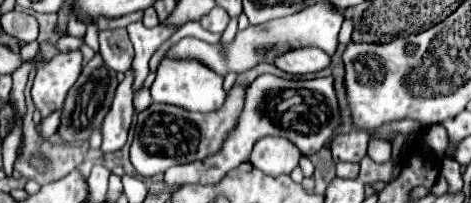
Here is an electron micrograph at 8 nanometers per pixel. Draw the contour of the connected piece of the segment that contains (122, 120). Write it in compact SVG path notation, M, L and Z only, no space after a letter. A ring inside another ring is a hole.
M127 71L125 79L117 87L111 111L107 113L103 127L101 127L101 135L103 135L101 151L103 153L119 151L125 145L131 119L133 119L133 93L131 93L131 71Z

